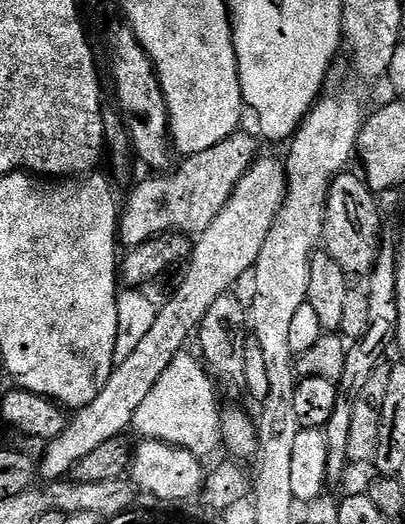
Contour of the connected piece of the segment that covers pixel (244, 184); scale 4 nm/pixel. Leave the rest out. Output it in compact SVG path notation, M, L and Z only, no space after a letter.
M262 155L260 158L254 160L252 166L243 174L243 178L239 178L239 182L235 186L235 190L229 196L229 200L226 201L224 206L214 216L213 221L204 228L196 237L195 243L192 245L192 255L187 260L187 266L189 269L185 272L185 277L181 280L181 285L173 292L173 297L166 302L165 305L160 305L155 322L151 326L151 330L147 330L147 334L143 334L143 339L140 340L139 346L135 346L135 350L131 350L131 354L127 354L127 358L123 358L113 369L111 378L107 378L107 386L103 386L103 390L99 390L99 394L95 398L95 402L91 402L85 408L76 409L75 415L70 419L69 425L63 430L63 434L59 434L59 438L48 441L47 447L49 448L45 452L45 457L40 457L39 460L39 472L46 481L59 480L68 477L72 473L73 469L77 467L79 461L83 458L87 458L87 454L91 454L91 450L96 450L97 447L103 446L103 442L111 442L126 435L130 431L133 419L135 418L135 410L139 410L139 406L143 406L143 401L147 399L147 394L151 394L151 390L155 390L155 382L159 382L159 378L163 378L163 370L167 370L167 366L171 366L171 362L176 356L182 355L186 351L185 343L189 340L189 335L196 333L201 327L203 318L207 314L207 310L211 308L211 302L215 302L215 298L224 296L230 291L229 288L241 275L248 273L252 269L253 265L257 263L259 258L259 250L263 250L263 242L267 242L267 234L271 230L271 226L275 222L277 212L281 209L281 204L285 200L285 166L280 159L276 160L273 156Z

